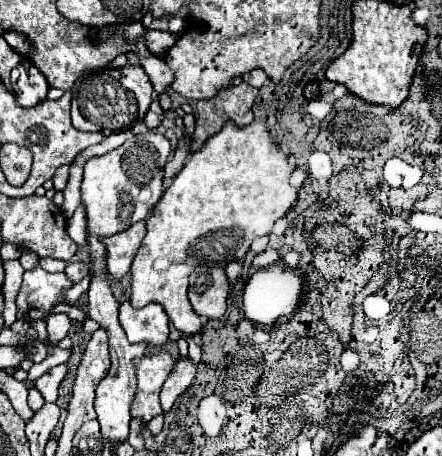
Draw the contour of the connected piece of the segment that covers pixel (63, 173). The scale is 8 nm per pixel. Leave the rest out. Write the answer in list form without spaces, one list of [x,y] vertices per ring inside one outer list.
[[[65,164],[65,166],[59,166],[57,172],[55,172],[55,176],[53,176],[55,190],[63,190],[65,184],[67,184],[67,180],[69,180],[69,166]]]

